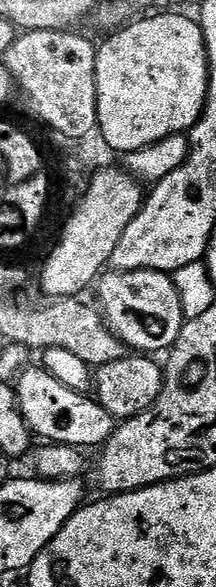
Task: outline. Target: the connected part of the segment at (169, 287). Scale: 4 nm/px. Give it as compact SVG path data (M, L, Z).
M139 269L129 273L108 271L99 278L99 285L98 309L105 325L117 340L140 355L163 354L171 350L185 319L176 282L167 272L159 273L153 269Z

